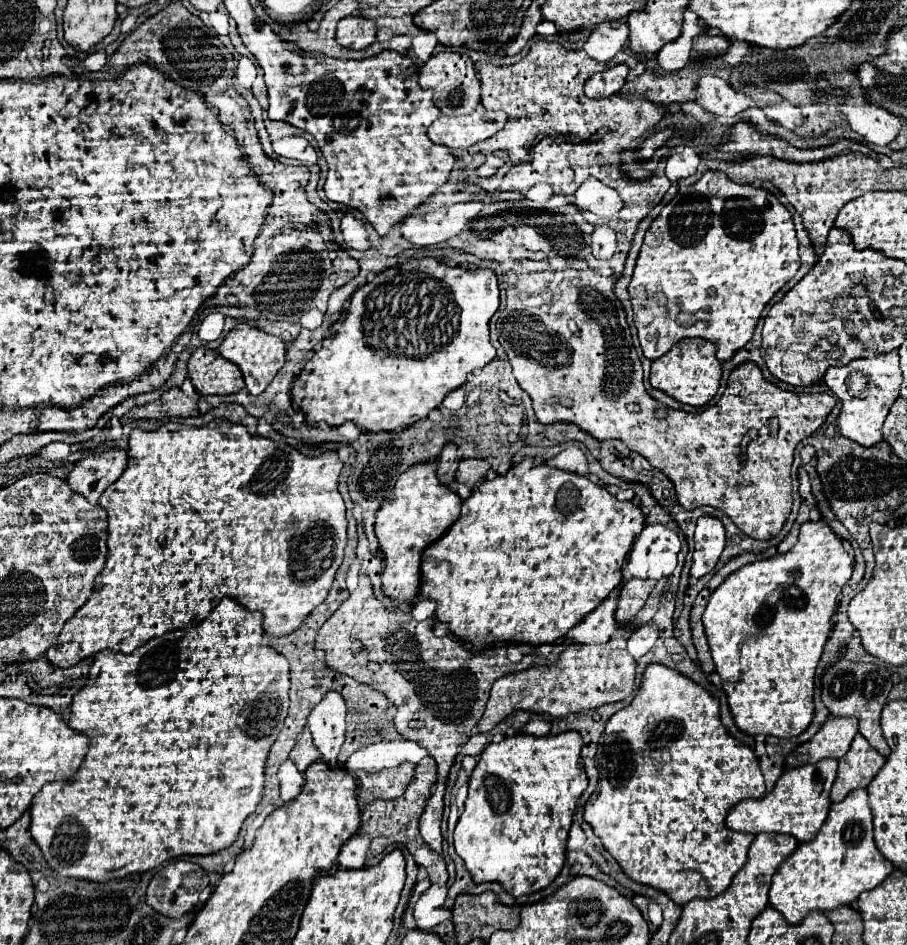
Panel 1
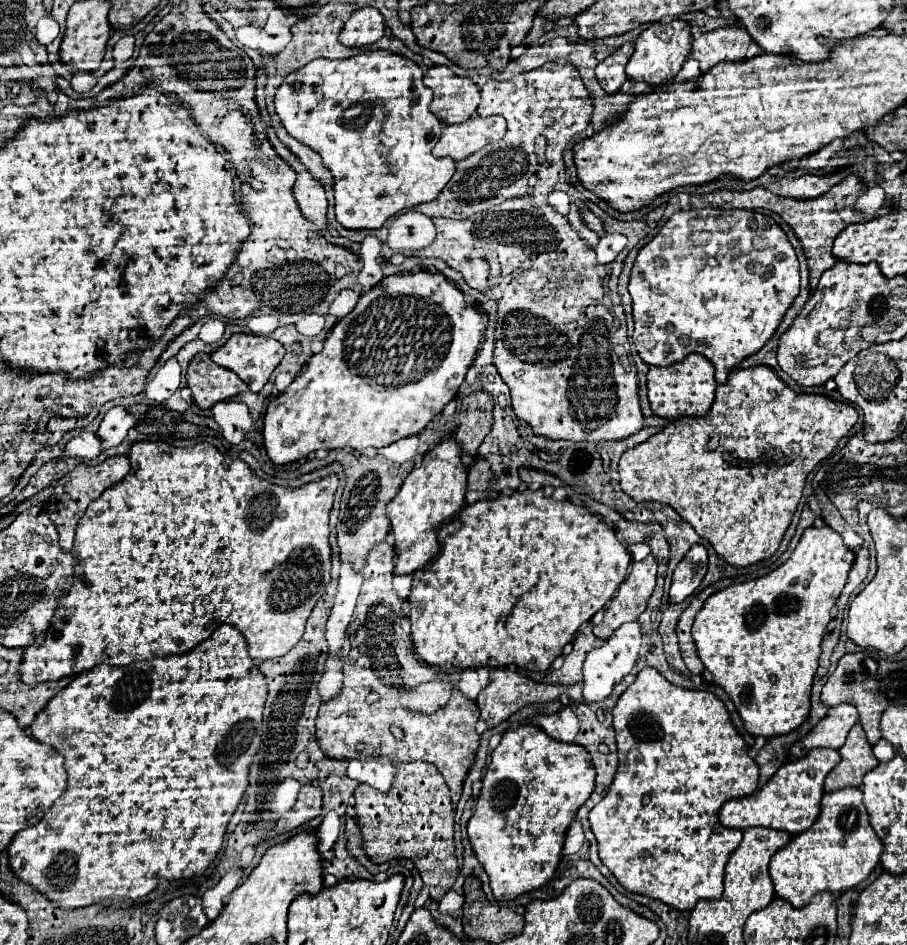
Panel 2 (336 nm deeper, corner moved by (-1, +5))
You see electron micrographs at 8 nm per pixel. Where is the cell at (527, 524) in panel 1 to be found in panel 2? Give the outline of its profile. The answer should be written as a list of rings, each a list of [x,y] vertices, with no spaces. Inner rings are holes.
[[[525,489],[523,493],[519,493],[519,491],[515,491],[513,495],[499,495],[495,501],[489,501],[489,499],[485,499],[485,501],[477,501],[477,503],[473,503],[473,505],[467,505],[467,507],[463,507],[461,509],[461,513],[451,521],[451,523],[447,523],[441,531],[439,531],[439,553],[437,553],[437,557],[427,565],[427,567],[423,567],[423,569],[417,569],[415,571],[415,579],[413,579],[413,587],[411,587],[411,593],[409,593],[409,597],[407,597],[407,601],[409,601],[409,619],[411,619],[411,639],[413,639],[413,647],[415,647],[415,653],[421,657],[421,661],[425,661],[427,665],[431,665],[431,667],[461,667],[461,669],[479,669],[479,667],[507,667],[507,665],[515,665],[515,667],[521,667],[521,669],[531,669],[531,667],[535,667],[535,671],[547,671],[549,667],[551,667],[551,663],[553,663],[553,659],[555,657],[559,657],[561,653],[563,653],[563,649],[565,649],[565,645],[567,643],[571,643],[573,641],[573,637],[575,637],[575,633],[577,633],[577,629],[581,627],[581,623],[585,623],[585,621],[589,621],[599,609],[603,609],[605,607],[605,603],[613,597],[613,593],[615,593],[615,589],[627,579],[627,571],[629,571],[629,563],[631,563],[631,557],[629,557],[629,553],[627,553],[627,547],[621,543],[621,541],[617,541],[617,537],[615,537],[615,531],[611,529],[611,527],[607,527],[605,523],[601,523],[601,519],[599,517],[595,517],[595,515],[591,515],[585,507],[581,507],[581,505],[573,505],[573,503],[569,503],[569,501],[553,501],[553,499],[549,499],[549,497],[545,497],[543,495],[543,489],[537,489],[537,491],[531,491],[531,489]]]

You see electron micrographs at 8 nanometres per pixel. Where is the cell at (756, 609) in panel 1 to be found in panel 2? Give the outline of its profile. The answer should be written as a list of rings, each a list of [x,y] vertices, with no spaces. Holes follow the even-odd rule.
[[[827,525],[821,529],[809,527],[791,557],[781,567],[765,577],[717,591],[697,613],[691,635],[699,659],[703,661],[705,669],[711,671],[713,681],[729,693],[745,723],[745,729],[751,735],[785,735],[807,719],[811,709],[811,683],[821,653],[819,645],[827,631],[827,623],[831,621],[831,609],[835,607],[851,569],[851,565],[845,561],[845,551],[847,547],[837,531]]]

